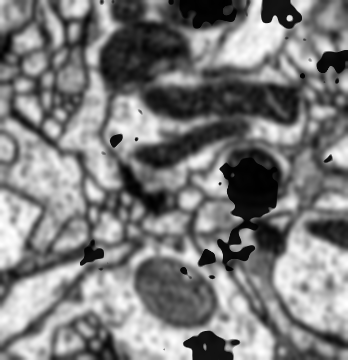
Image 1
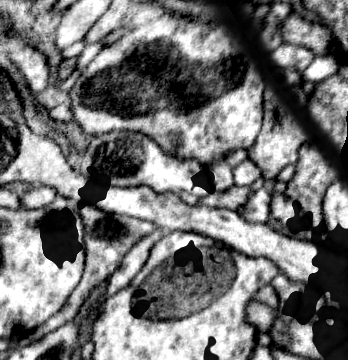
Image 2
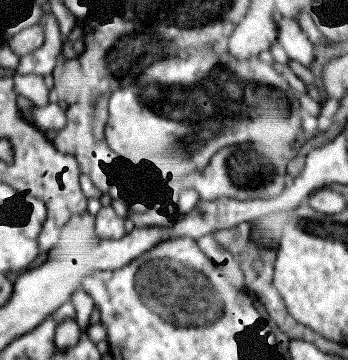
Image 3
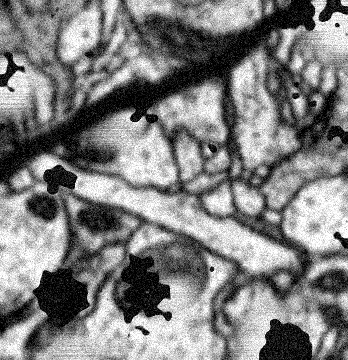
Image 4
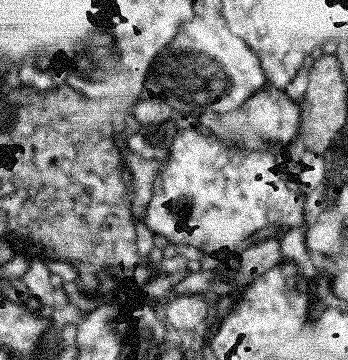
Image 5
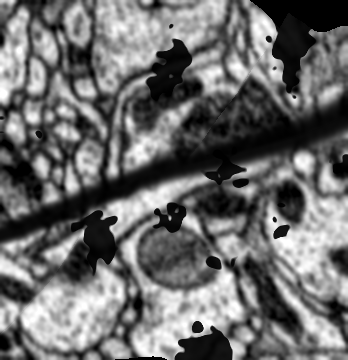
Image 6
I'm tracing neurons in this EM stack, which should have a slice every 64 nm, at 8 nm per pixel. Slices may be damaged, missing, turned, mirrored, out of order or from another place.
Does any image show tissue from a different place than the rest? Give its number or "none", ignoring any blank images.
5

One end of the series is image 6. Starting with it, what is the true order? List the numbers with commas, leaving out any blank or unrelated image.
6, 4, 2, 3, 1

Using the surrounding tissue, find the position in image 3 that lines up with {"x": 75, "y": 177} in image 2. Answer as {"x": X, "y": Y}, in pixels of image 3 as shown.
{"x": 287, "y": 186}

